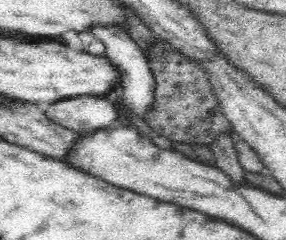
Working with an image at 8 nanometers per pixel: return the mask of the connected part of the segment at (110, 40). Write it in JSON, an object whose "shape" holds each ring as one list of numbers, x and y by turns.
{"shape":[[93,25,92,34,102,41,105,46,105,53,108,58,112,58,112,62,116,62,116,66,120,66,120,70,124,70,124,100,132,110,132,114,136,114,142,118,150,104,154,102,154,76,148,70,146,58,142,54,142,50,136,46,136,42,126,34,126,30,116,25]]}

